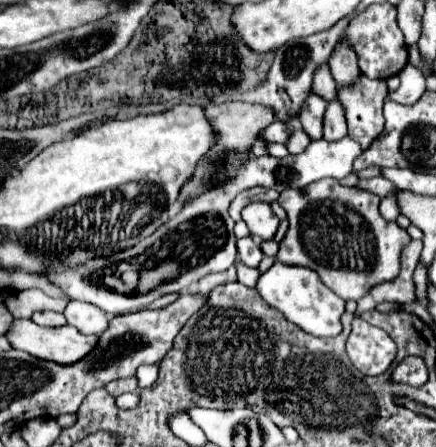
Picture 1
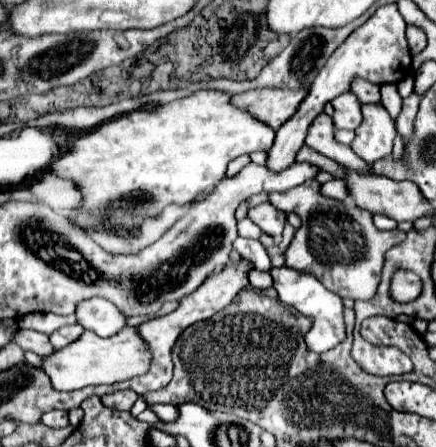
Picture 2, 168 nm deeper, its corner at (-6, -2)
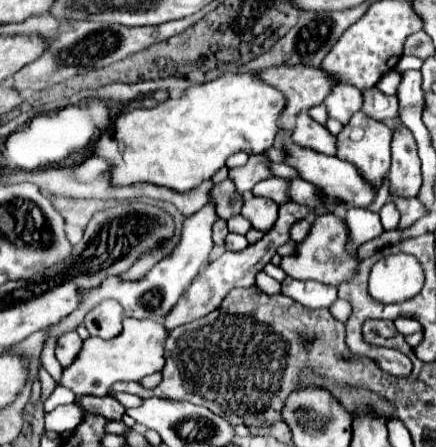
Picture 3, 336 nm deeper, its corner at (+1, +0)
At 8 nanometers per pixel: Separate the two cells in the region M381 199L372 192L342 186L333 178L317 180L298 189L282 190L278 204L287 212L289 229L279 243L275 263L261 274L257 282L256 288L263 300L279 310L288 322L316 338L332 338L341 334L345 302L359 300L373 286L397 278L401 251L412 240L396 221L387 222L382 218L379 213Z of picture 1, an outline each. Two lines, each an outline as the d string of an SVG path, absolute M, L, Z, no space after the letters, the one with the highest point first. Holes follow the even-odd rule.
M324 178L302 188L286 188L282 190L278 204L283 207L288 216L287 234L279 243L276 261L288 266L310 268L318 274L321 282L343 300L359 300L371 291L373 286L389 282L400 273L400 255L407 243L412 239L406 229L398 226L397 222L387 222L379 213L381 197L345 187L337 179Z
M275 261L269 270L261 274L256 288L267 304L279 310L288 322L300 326L304 332L316 338L332 338L341 334L346 300L325 286L310 268L288 266Z

